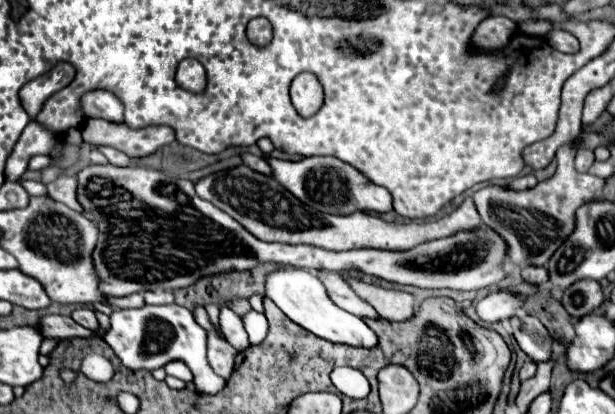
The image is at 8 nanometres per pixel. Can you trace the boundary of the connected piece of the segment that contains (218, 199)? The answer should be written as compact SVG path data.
M237 166L233 170L223 170L211 174L195 184L197 194L231 214L241 226L245 226L253 236L263 242L283 242L283 244L311 244L325 250L353 250L353 248L379 248L401 252L405 248L415 248L423 242L453 236L455 232L471 232L481 226L475 214L475 204L467 198L455 212L433 222L385 222L379 216L367 212L353 212L349 216L331 216L323 212L313 212L313 208L299 202L287 188L283 188L275 178L263 176L247 166Z

